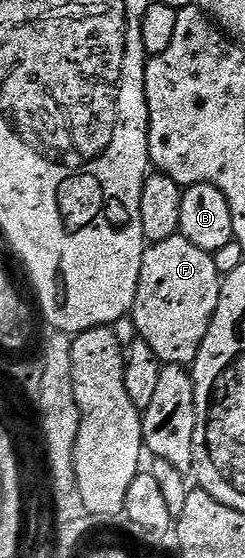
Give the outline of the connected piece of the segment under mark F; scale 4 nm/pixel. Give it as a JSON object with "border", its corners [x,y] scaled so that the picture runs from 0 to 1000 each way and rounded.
{"border":[[[731,418],[678,425],[678,432],[604,435],[580,461],[580,489],[563,496],[563,518],[539,541],[531,570],[555,584],[555,599],[641,634],[657,652],[780,654],[808,640],[808,625],[857,590],[857,575],[890,554],[890,532],[906,486],[882,480],[869,452],[808,446]]]}

